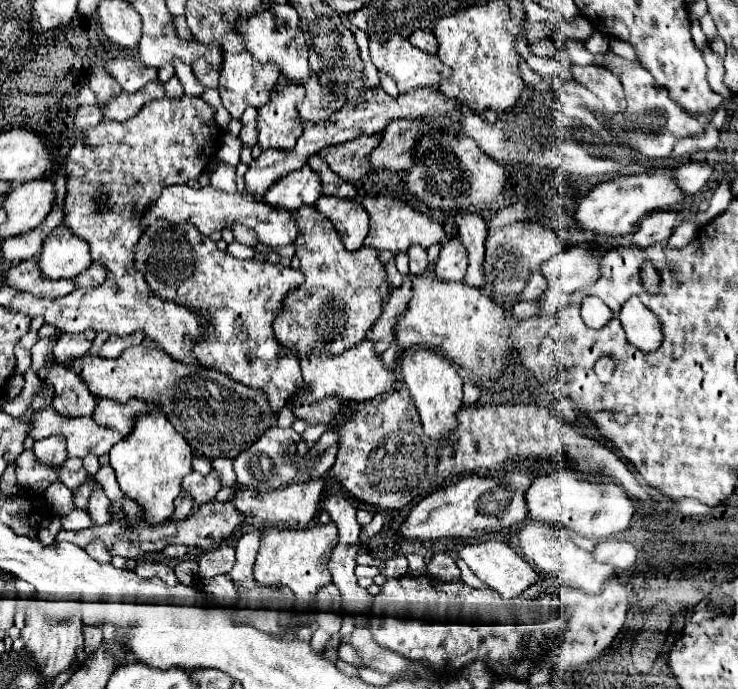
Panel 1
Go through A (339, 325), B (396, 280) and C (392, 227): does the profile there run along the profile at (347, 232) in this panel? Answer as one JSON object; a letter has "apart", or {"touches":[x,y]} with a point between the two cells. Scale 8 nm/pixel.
{"A":{"touches":[336,230]},"B":"apart","C":{"touches":[368,220]}}

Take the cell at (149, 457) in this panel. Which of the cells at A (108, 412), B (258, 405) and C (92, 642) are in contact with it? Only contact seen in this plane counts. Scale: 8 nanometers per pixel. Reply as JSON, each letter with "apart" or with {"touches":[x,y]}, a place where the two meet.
{"A":{"touches":[134,417]},"B":{"touches":[172,424]},"C":"apart"}

